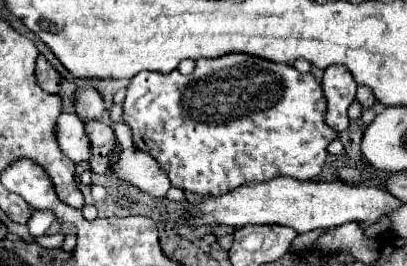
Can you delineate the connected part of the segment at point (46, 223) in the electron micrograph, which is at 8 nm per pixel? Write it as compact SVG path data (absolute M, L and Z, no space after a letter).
M34 210L31 220L29 221L28 229L31 235L35 237L42 236L46 233L55 217L50 210L39 211Z

